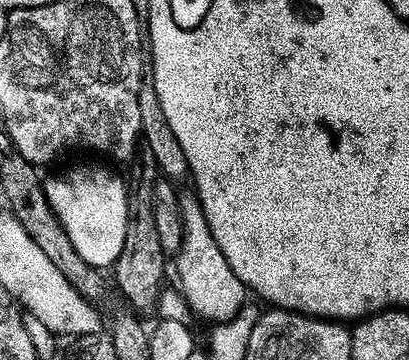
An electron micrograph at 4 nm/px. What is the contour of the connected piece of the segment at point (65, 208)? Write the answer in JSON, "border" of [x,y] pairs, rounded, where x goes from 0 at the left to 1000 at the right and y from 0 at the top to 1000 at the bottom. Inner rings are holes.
{"border":[[[183,469],[166,492],[134,492],[112,506],[115,550],[149,608],[149,631],[169,653],[169,675],[188,692],[188,708],[208,719],[232,747],[269,750],[289,731],[291,711],[303,694],[308,633],[315,617],[315,536],[313,506],[262,469]]]}

